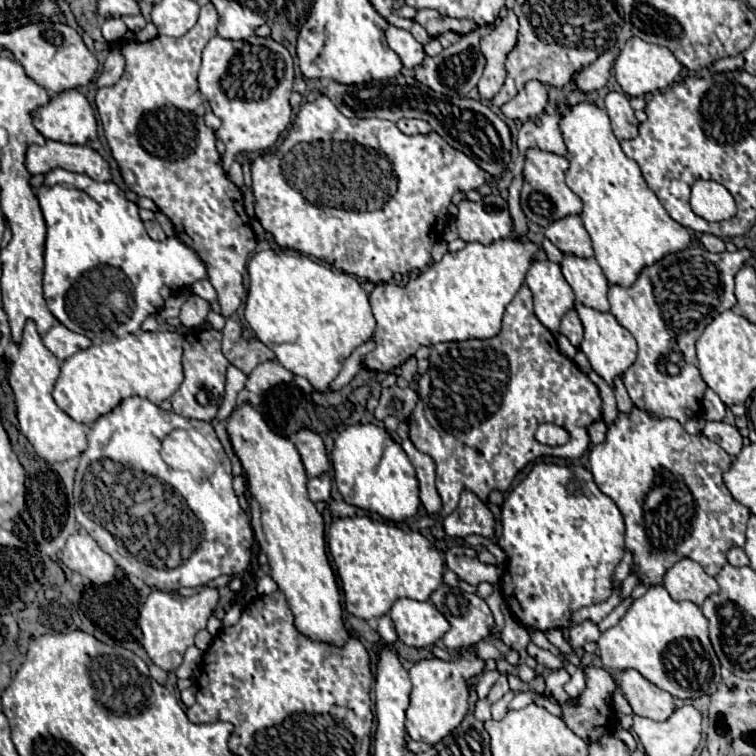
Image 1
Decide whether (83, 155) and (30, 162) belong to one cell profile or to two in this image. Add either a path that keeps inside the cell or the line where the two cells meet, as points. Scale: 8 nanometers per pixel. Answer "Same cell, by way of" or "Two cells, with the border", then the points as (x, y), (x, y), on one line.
Same cell, by way of (83, 156)

